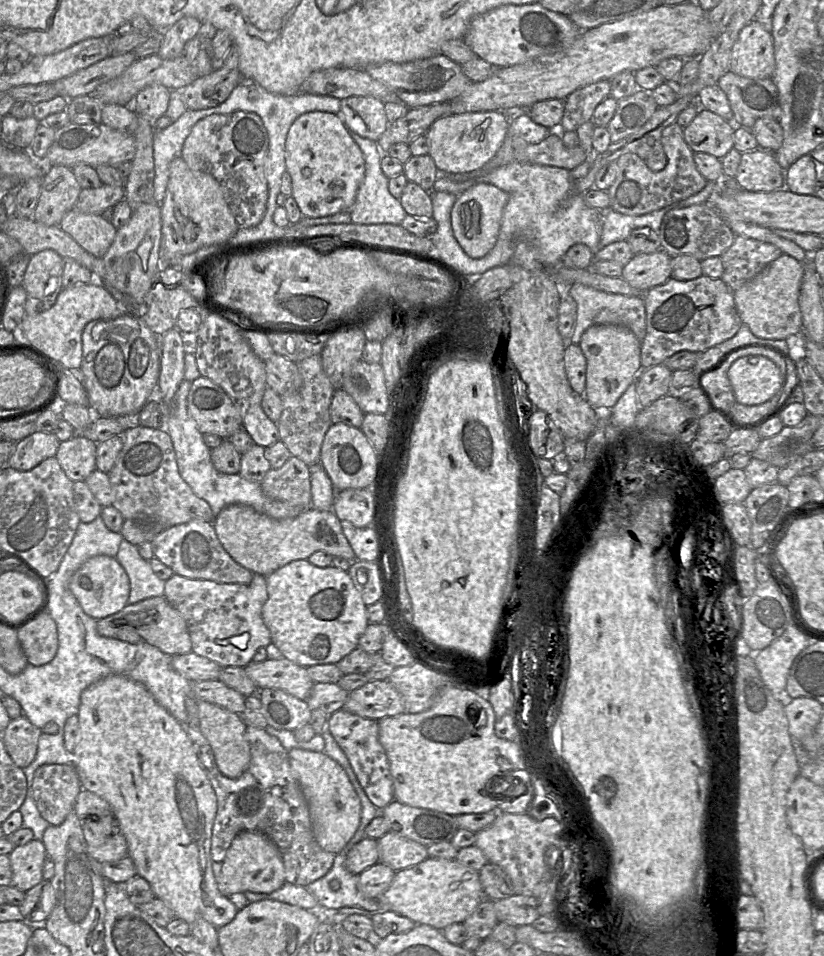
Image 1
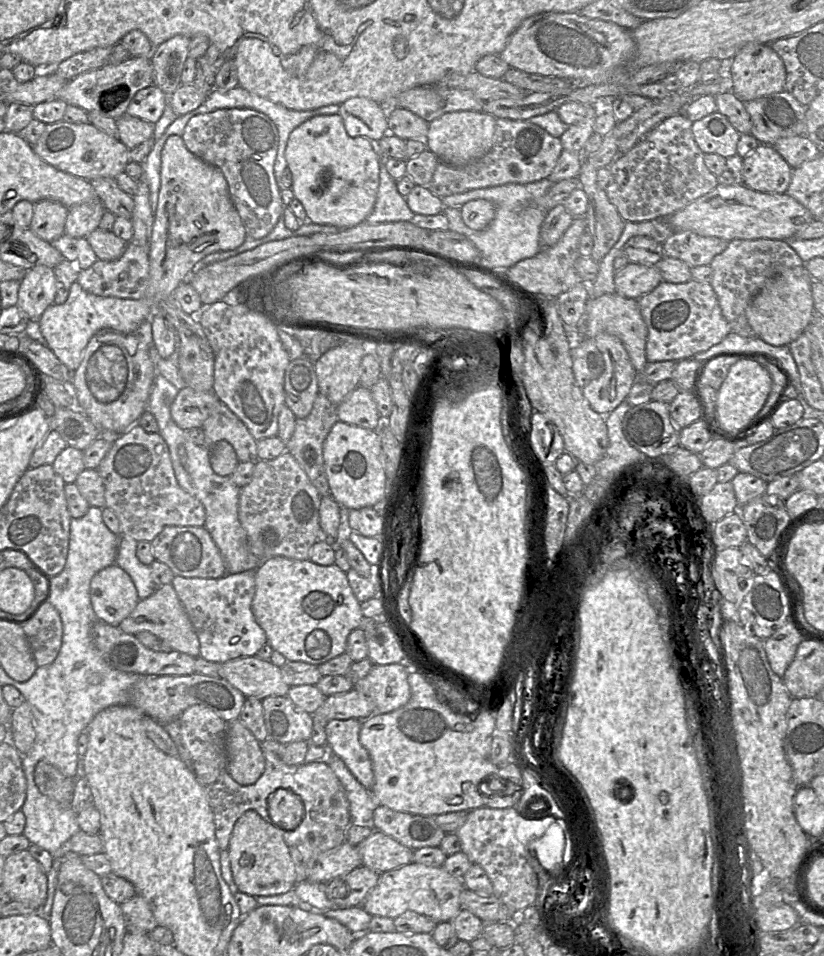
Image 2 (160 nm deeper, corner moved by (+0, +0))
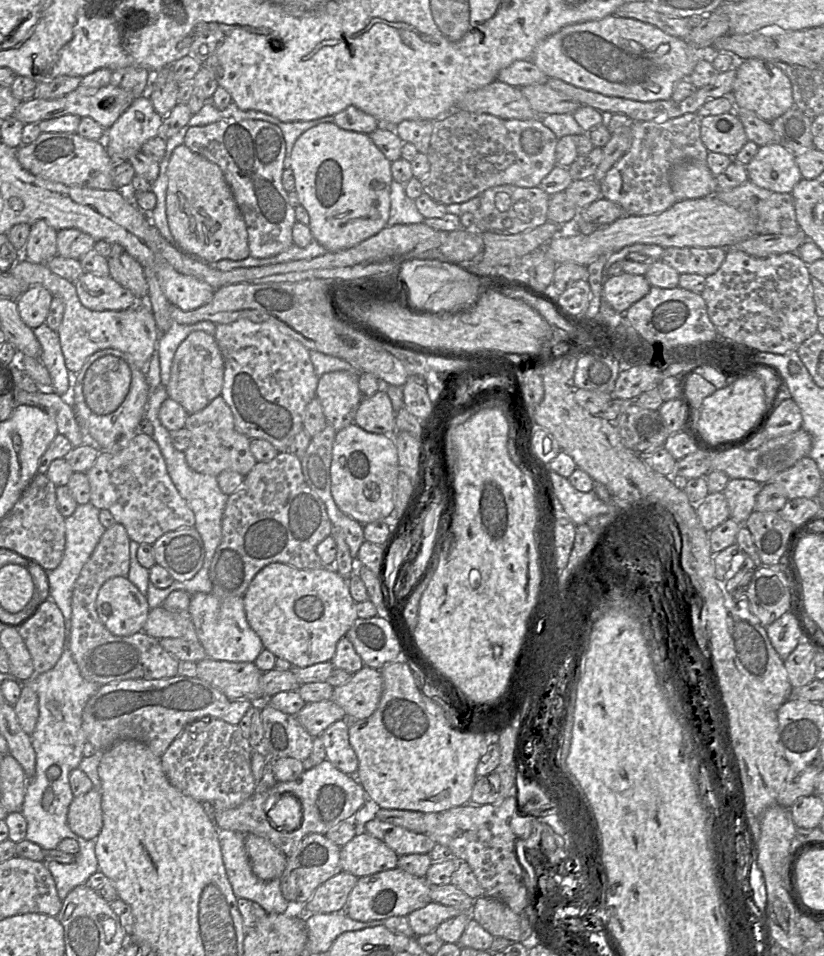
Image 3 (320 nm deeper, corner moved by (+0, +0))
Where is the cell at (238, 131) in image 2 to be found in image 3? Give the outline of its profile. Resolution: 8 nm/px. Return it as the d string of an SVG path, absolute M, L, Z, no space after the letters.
M227 118L205 126L190 127L184 143L193 152L217 164L222 170L246 223L250 256L275 256L294 244L292 229L297 220L295 208L289 202L288 191L282 185L286 143L279 126L263 120Z

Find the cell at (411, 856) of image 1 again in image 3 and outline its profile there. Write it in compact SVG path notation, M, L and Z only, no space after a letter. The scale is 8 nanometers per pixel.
M359 830L355 837L340 847L342 871L357 878L397 867L399 856L380 839Z

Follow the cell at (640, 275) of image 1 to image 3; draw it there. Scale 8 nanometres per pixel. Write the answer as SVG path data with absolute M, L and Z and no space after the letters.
M622 272L603 282L603 299L619 314L649 293L651 285L644 275Z

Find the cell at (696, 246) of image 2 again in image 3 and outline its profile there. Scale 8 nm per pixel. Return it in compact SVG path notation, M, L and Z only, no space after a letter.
M668 247L661 260L679 274L700 274L705 277L715 273L725 260L727 248L723 247Z

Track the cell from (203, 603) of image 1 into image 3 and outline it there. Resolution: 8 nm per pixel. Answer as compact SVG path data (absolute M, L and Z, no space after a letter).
M212 593L192 594L188 614L207 658L228 662L254 663L264 649L260 637L247 621L244 600L241 596L221 598Z

